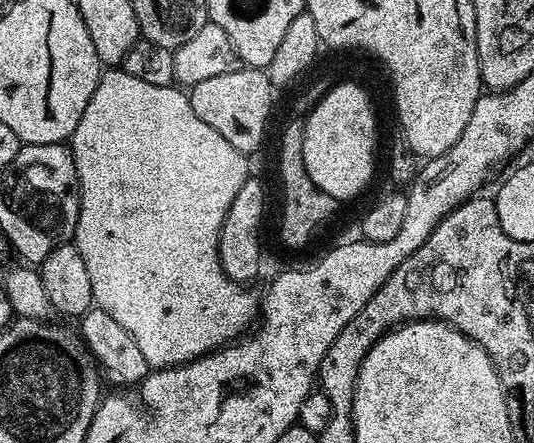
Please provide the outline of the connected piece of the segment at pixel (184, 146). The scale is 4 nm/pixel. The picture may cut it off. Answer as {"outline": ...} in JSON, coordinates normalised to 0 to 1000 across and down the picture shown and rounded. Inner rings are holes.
{"outline":[[[204,153],[191,165],[178,199],[178,217],[170,217],[170,235],[163,235],[163,253],[155,253],[155,271],[148,271],[140,289],[133,336],[152,427],[140,551],[148,560],[148,578],[155,578],[155,596],[163,596],[163,616],[170,621],[176,684],[193,695],[193,704],[204,707],[228,740],[238,740],[238,752],[251,763],[253,777],[260,777],[279,828],[341,826],[345,817],[397,799],[401,790],[410,790],[453,761],[483,725],[485,673],[466,657],[464,643],[436,637],[421,621],[406,553],[421,490],[433,470],[433,451],[440,451],[440,433],[448,433],[461,402],[468,400],[468,359],[433,334],[433,325],[425,325],[425,316],[418,316],[418,307],[410,307],[403,289],[395,289],[382,271],[373,271],[373,262],[365,262],[365,244],[358,244],[354,214],[345,201],[330,192],[273,190],[230,153]]]}

